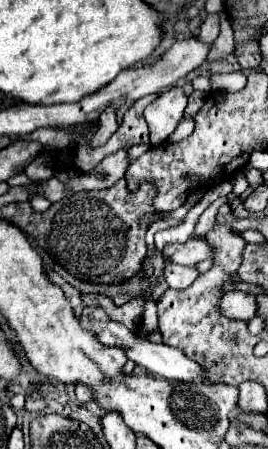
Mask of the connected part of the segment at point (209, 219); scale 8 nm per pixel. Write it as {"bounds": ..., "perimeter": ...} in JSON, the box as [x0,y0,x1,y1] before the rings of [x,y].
{"bounds":[193,197,225,237],"perimeter":[[[221,197],[221,199],[217,199],[215,203],[211,203],[209,205],[209,209],[205,209],[203,211],[203,215],[199,217],[199,221],[197,221],[197,225],[195,225],[195,231],[193,231],[193,235],[197,235],[197,237],[201,237],[201,235],[205,235],[213,225],[215,225],[215,217],[217,217],[217,209],[221,207],[225,203],[225,199]]]}

